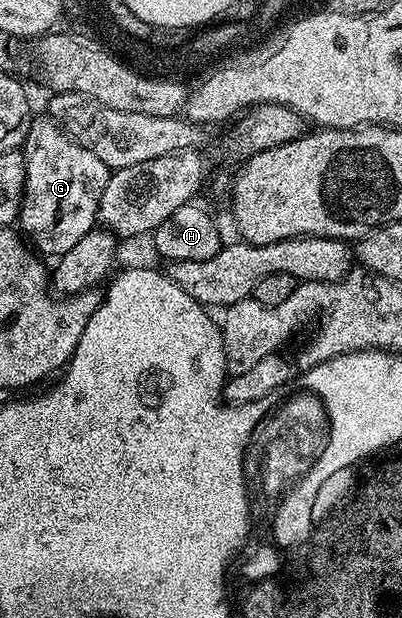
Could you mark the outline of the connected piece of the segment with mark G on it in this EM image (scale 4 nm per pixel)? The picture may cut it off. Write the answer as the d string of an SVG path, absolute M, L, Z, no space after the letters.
M49 115L35 116L31 120L24 142L24 156L26 190L22 196L22 209L18 212L17 224L25 240L39 254L57 259L70 250L79 239L84 239L84 235L88 235L90 229L95 228L98 221L100 195L104 195L104 187L112 171L104 163L100 163L100 159L96 159L92 151L80 147L80 143L73 141Z

